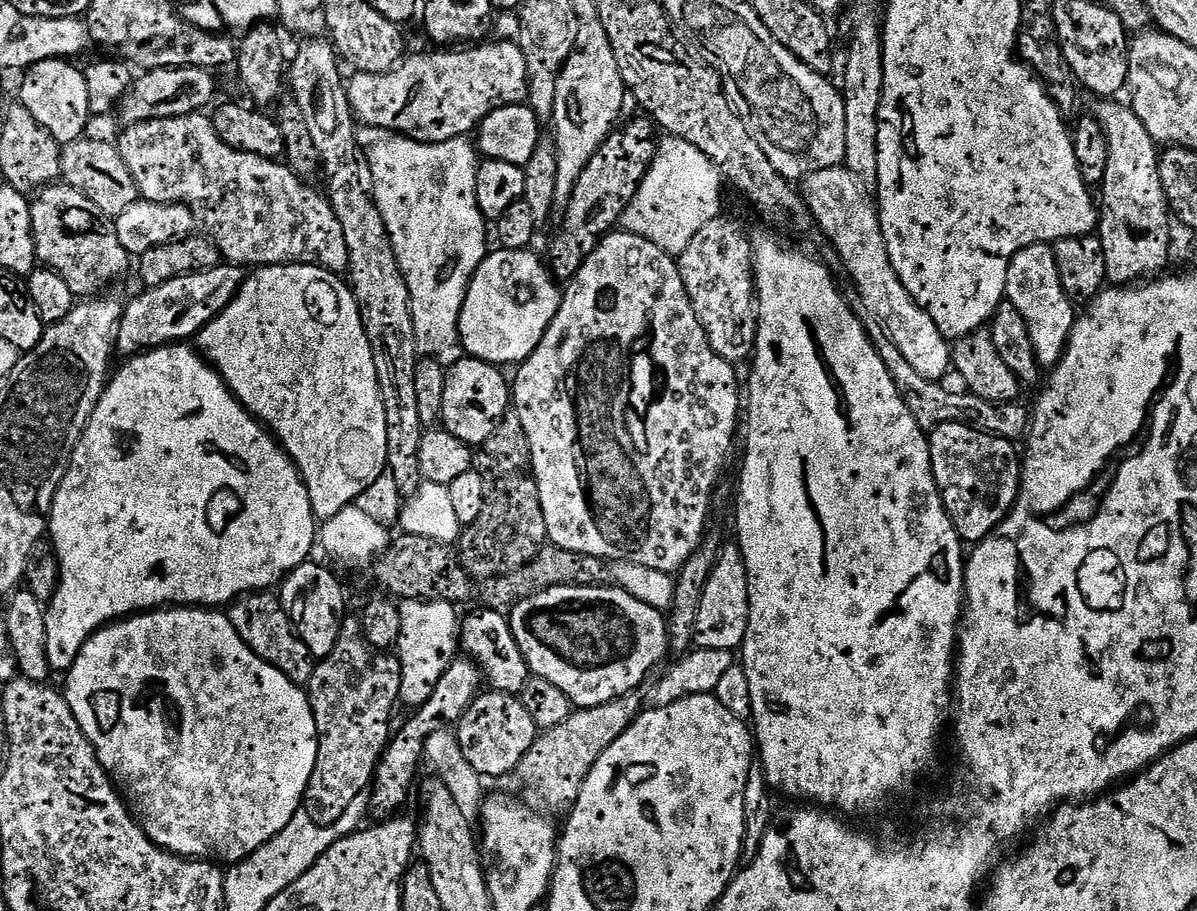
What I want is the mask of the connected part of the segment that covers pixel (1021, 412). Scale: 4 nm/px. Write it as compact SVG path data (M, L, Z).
M861 307L858 315L863 322L864 328L868 331L868 336L872 339L872 344L878 350L878 358L886 366L894 386L900 392L900 397L906 402L910 414L914 414L914 422L925 430L931 430L942 426L943 424L968 424L974 430L979 432L988 432L991 436L1001 436L1004 440L1020 442L1027 437L1030 431L1030 412L1023 408L1023 403L1013 402L1010 404L991 404L986 402L986 398L973 396L967 390L960 392L951 392L945 385L940 382L933 382L922 378L922 374L914 371L914 366L906 362L906 357L890 342L882 322L874 318L874 314L869 308Z

